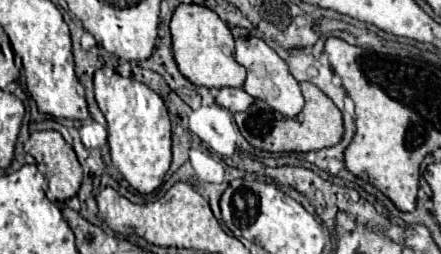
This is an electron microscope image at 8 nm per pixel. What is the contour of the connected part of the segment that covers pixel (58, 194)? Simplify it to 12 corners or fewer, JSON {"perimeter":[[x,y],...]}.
{"perimeter":[[56,130],[32,132],[24,150],[44,162],[48,198],[80,190],[82,168]]}

